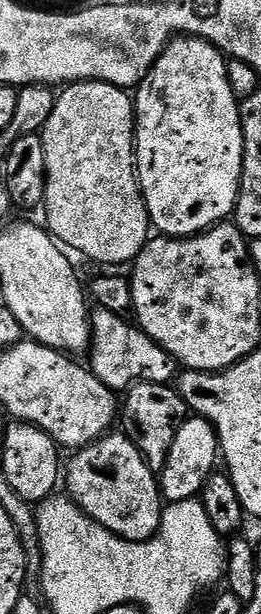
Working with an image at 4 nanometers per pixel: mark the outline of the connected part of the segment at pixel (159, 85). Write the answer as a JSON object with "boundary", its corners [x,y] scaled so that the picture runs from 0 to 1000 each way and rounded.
{"boundary":[[[747,57],[670,60],[636,72],[590,111],[510,150],[529,306],[544,311],[586,375],[625,384],[762,383],[877,358],[912,332],[935,223],[920,163],[889,151],[889,138],[874,138],[870,101],[870,91],[793,64],[759,64]]]}

